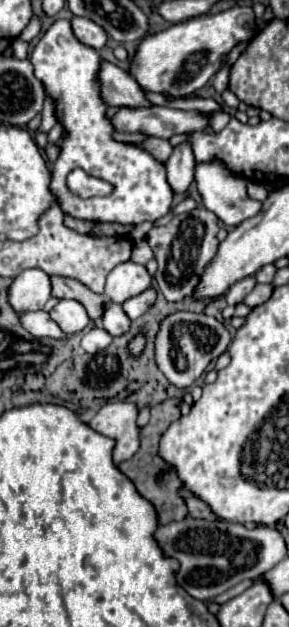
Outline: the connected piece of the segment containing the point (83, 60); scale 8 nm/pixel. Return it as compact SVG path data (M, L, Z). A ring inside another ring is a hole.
M55 19L55 23L45 31L31 53L31 63L35 67L37 79L41 79L45 93L53 97L59 119L67 131L67 139L61 145L61 155L53 167L53 181L51 191L57 195L59 205L65 213L77 219L91 219L91 221L117 221L117 223L143 223L143 221L157 221L159 217L167 215L171 209L173 191L167 183L165 165L151 157L147 151L113 141L111 133L113 127L105 117L105 103L99 97L99 61L101 55L83 45L71 31L71 23L67 19ZM75 167L81 167L93 177L101 177L111 181L115 191L107 197L91 197L91 199L77 199L65 185L65 177Z

